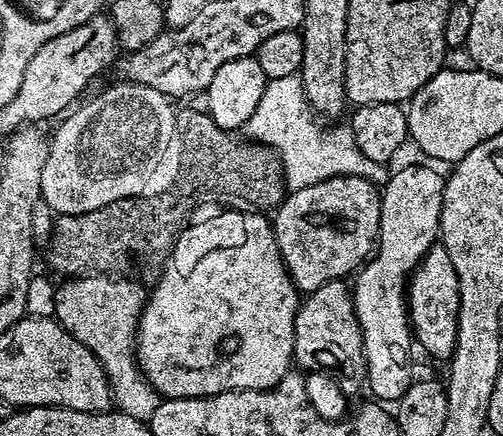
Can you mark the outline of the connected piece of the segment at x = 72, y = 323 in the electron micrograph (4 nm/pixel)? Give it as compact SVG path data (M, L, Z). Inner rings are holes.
M94 272L65 280L57 290L56 321L71 336L75 336L103 364L108 358L129 358L135 354L137 321L147 301L147 290L129 276L110 276Z

